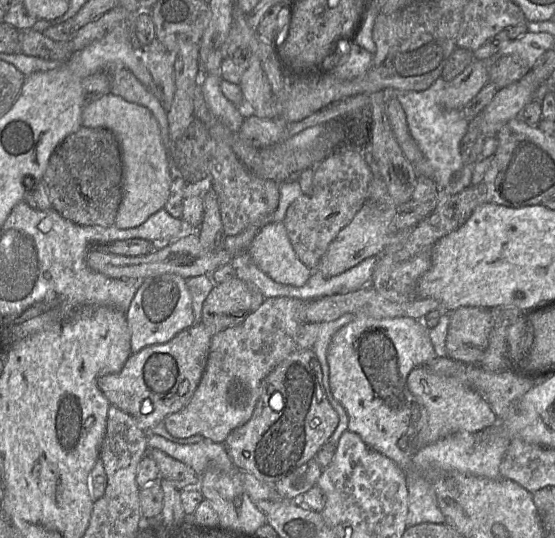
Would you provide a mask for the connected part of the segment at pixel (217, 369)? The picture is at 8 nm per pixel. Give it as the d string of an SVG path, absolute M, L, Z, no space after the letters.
M289 297L266 298L241 323L212 335L202 378L187 405L164 419L167 431L177 438L201 435L224 443L230 432L245 424L259 399L262 380L297 349L296 335L306 302Z

